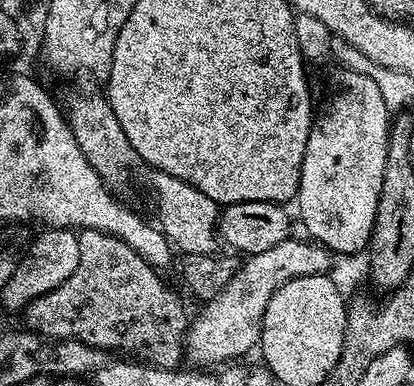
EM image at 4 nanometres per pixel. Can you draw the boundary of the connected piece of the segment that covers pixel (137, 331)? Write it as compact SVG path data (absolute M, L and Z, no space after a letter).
M93 228L83 229L77 240L79 259L74 272L56 289L34 298L23 309L27 331L37 332L49 340L77 340L105 350L121 348L124 351L121 353L155 368L176 368L180 355L183 357L186 352L186 331L190 323L179 294L124 240Z

